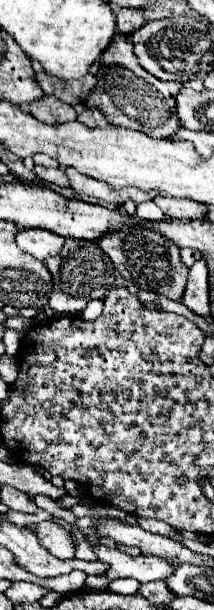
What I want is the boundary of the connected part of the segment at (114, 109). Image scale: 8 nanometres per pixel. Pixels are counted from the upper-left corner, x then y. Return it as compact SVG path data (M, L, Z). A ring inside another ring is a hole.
M117 35L113 39L113 45L101 55L97 89L89 93L85 105L103 111L107 121L115 127L137 129L155 139L173 139L173 135L181 127L181 121L177 117L177 107L175 107L175 99L179 91L181 91L179 83L165 83L155 75L147 73L139 65L129 37ZM127 97L133 97L133 99L127 99Z

